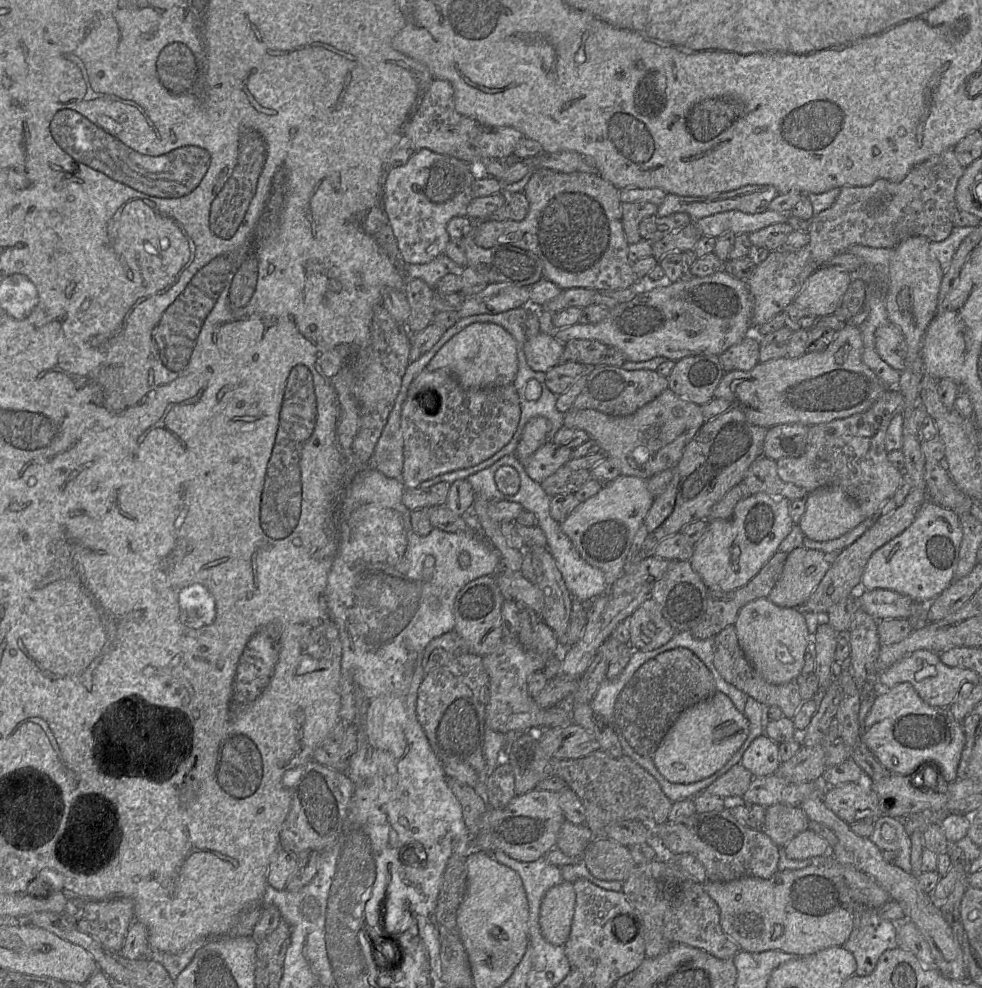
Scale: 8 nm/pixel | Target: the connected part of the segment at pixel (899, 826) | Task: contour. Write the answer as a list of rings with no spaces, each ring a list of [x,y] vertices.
[[[882,815],[869,839],[880,849],[896,853],[894,865],[911,873],[910,838],[901,820]]]

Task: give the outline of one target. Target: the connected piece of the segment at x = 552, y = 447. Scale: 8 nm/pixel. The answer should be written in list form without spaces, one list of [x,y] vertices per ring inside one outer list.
[[[554,441],[545,442],[523,466],[529,477],[541,485],[557,470],[567,465],[572,458],[572,452],[570,448],[557,445]]]

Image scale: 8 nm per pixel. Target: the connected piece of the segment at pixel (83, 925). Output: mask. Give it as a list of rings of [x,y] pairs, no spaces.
[[[129,897],[110,901],[69,899],[64,913],[78,930],[115,953],[121,952],[135,920],[134,901]]]

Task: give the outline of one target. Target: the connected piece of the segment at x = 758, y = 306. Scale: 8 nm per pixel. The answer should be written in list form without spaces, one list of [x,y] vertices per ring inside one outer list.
[[[954,148],[948,149],[911,168],[900,182],[878,178],[866,186],[842,187],[835,202],[829,208],[813,216],[810,220],[809,242],[795,251],[773,250],[767,258],[757,264],[754,272],[746,281],[753,299],[752,327],[758,328],[781,313],[793,303],[808,277],[826,262],[848,250],[855,244],[875,248],[894,248],[911,236],[924,236],[930,241],[945,239],[954,227],[954,216],[958,211],[955,192],[965,167],[956,158]]]

